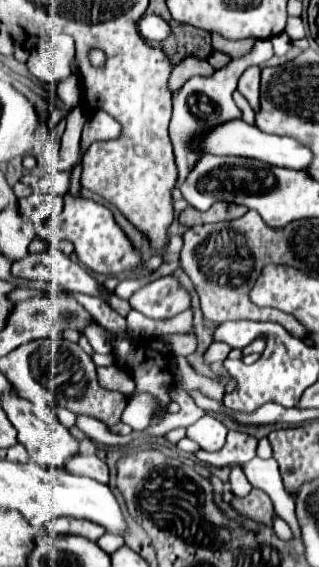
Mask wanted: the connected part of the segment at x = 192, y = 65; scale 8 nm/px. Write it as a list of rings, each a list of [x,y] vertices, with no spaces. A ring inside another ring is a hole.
[[[187,57],[183,59],[171,73],[169,77],[169,89],[177,91],[179,87],[183,87],[183,83],[187,79],[191,79],[193,75],[203,75],[203,77],[211,77],[215,73],[215,69],[209,65],[207,59],[195,59],[195,57]]]

